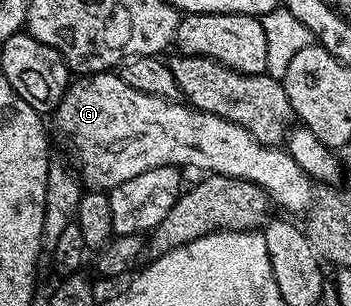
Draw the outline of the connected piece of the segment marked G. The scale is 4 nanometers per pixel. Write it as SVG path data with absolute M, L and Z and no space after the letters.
M114 72L75 77L62 93L62 99L52 111L52 117L53 133L55 130L66 141L66 146L74 157L73 165L81 185L90 190L115 190L120 184L124 184L124 180L132 180L132 176L140 176L140 172L148 172L152 168L191 166L194 170L202 170L201 172L254 182L268 192L277 205L279 202L284 209L291 210L294 214L301 215L309 211L314 200L315 183L310 175L304 172L304 168L296 164L289 150L260 144L260 140L240 128L240 124L232 124L232 120L224 120L215 114L195 110L178 100L161 98L132 88L132 84L124 84L124 80Z

